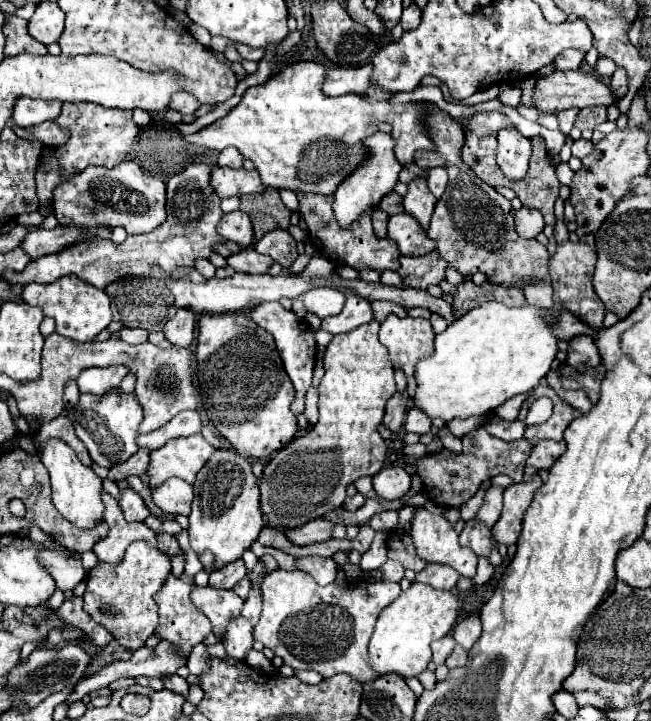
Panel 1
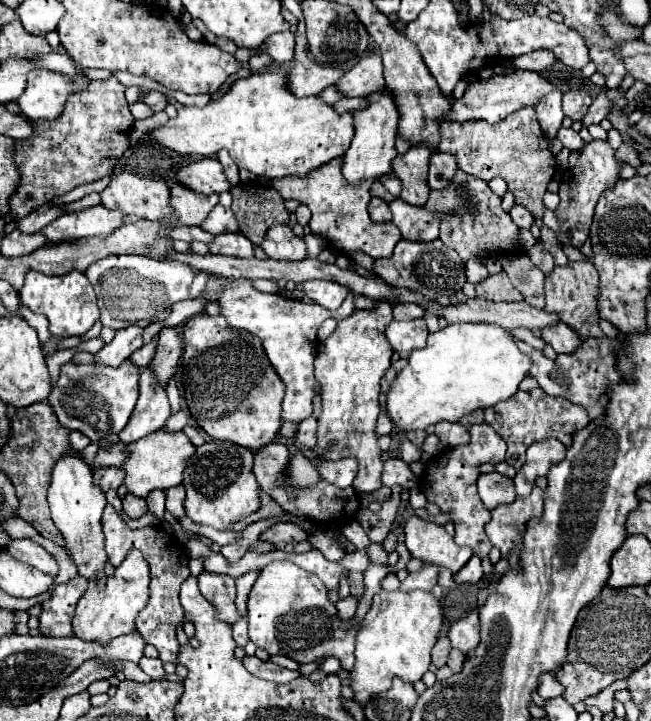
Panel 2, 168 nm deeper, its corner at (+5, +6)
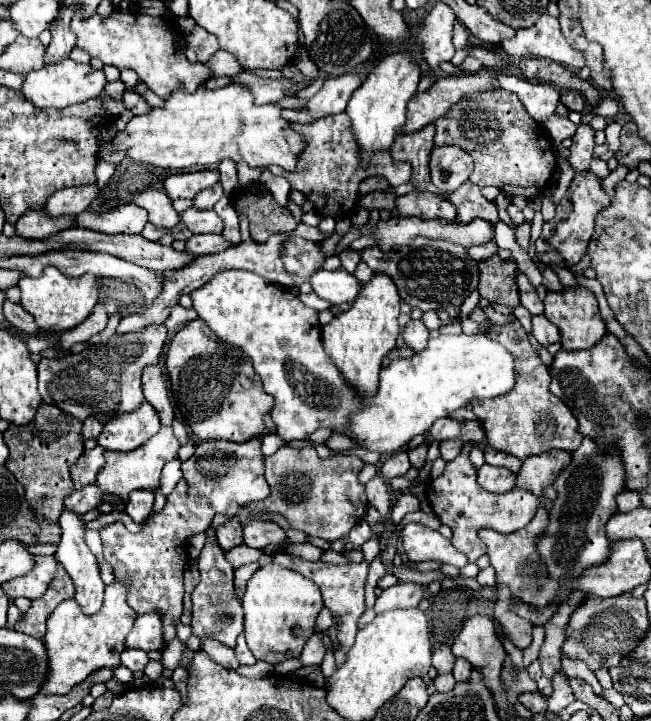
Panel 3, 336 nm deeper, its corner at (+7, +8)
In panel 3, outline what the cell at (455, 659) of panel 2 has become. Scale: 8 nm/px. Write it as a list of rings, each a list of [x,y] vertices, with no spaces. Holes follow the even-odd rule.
[[[456,657],[454,669],[452,669],[452,675],[454,675],[454,679],[456,679],[456,681],[462,681],[462,679],[466,679],[466,677],[470,675],[470,671],[472,671],[472,665],[470,665],[466,659],[462,659],[462,657]]]

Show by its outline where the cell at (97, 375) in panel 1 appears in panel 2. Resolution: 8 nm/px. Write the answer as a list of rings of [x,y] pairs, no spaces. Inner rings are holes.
[[[130,325],[126,329],[116,331],[116,337],[96,353],[96,361],[110,365],[110,367],[118,367],[136,349],[140,349],[144,345],[142,333],[144,333],[144,329],[138,325]]]

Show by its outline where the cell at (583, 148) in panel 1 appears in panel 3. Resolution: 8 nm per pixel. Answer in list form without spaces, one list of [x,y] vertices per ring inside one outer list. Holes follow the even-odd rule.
[[[552,115],[552,119],[548,119],[546,129],[548,129],[554,145],[560,145],[564,139],[570,139],[576,133],[576,125],[568,117],[558,117],[558,115]]]

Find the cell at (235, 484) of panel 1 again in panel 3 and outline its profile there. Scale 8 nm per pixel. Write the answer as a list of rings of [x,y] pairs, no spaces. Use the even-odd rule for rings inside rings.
[[[250,439],[246,443],[232,441],[202,441],[196,445],[196,453],[182,461],[182,473],[188,483],[188,493],[192,497],[204,497],[214,507],[216,513],[226,513],[232,503],[240,507],[248,503],[262,501],[270,495],[270,487],[264,479],[260,439]]]

